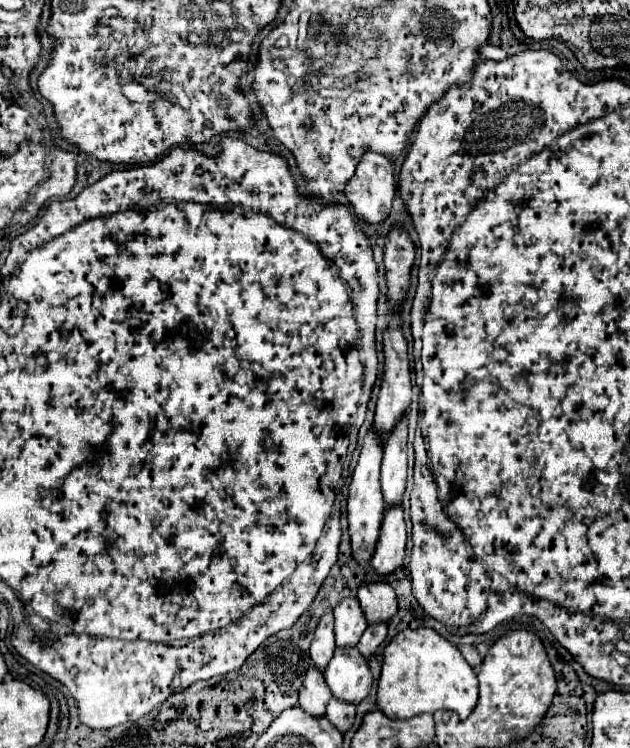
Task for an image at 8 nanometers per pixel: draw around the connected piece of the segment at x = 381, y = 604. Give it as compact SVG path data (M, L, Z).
M389 582L363 584L359 588L357 600L369 624L389 622L397 614L397 600L395 600L395 592L389 586Z

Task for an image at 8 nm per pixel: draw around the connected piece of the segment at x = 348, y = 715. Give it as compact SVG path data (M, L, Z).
M331 698L327 704L327 712L325 716L329 718L329 722L339 730L339 732L347 732L353 722L355 722L355 706L347 704L343 700Z

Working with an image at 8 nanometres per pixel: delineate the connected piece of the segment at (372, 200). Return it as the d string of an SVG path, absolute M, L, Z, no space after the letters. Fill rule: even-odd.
M367 152L361 158L361 162L357 164L355 176L347 182L345 192L347 192L345 196L351 204L351 208L355 210L355 216L361 222L373 224L373 226L383 224L391 212L391 202L395 198L395 178L393 178L393 170L391 170L391 160L381 156L381 154Z

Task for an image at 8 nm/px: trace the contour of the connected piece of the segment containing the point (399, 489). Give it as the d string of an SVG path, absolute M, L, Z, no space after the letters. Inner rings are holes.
M407 418L395 426L383 448L381 492L387 506L399 506L407 482Z

